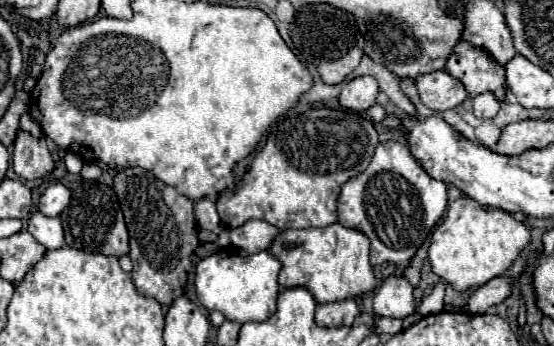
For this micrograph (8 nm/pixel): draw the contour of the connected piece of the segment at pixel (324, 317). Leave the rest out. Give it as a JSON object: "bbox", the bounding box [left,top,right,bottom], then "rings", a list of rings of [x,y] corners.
{"bbox":[315,298,357,326],"rings":[[[345,298],[329,304],[317,304],[315,322],[319,322],[319,326],[351,326],[357,314],[357,300]]]}

